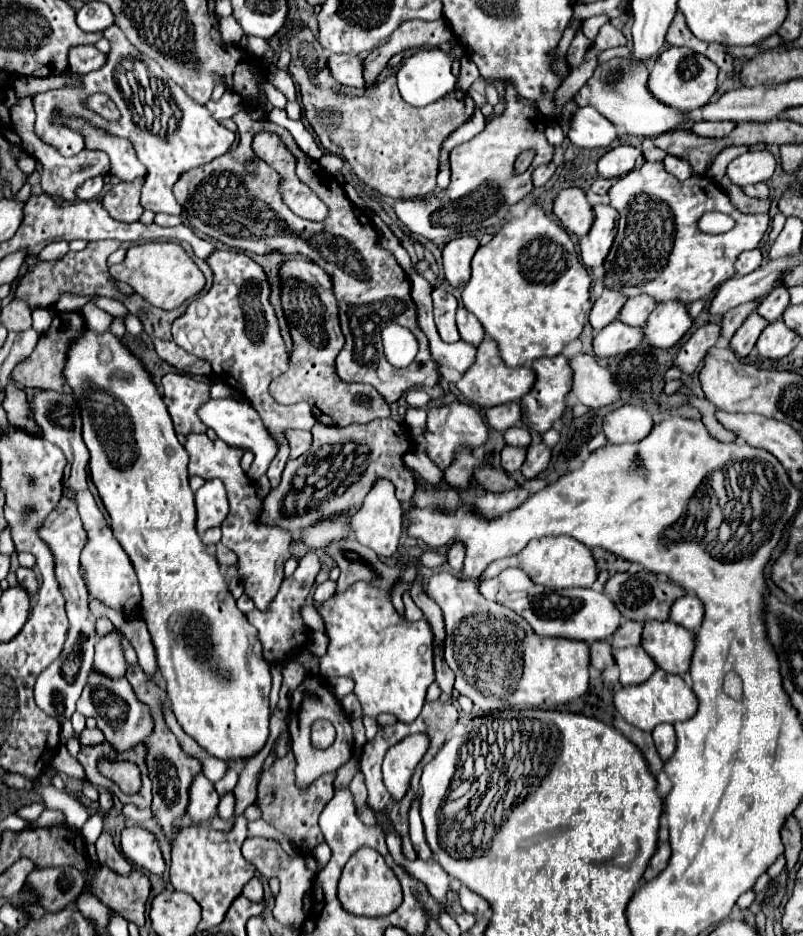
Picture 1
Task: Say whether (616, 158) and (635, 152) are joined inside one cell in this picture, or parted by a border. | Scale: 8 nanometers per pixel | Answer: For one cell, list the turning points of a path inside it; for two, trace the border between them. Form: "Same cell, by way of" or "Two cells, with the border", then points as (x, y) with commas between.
Same cell, by way of (625, 154)

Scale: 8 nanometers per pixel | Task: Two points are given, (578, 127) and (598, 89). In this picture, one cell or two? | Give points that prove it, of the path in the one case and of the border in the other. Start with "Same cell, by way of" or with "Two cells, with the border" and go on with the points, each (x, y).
Two cells, with the border (578, 108), (594, 107), (605, 119), (616, 125), (616, 128), (619, 130)

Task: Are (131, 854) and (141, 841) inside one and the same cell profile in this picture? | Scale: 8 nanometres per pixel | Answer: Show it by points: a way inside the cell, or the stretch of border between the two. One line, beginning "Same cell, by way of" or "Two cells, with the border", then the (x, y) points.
Same cell, by way of (132, 854)

